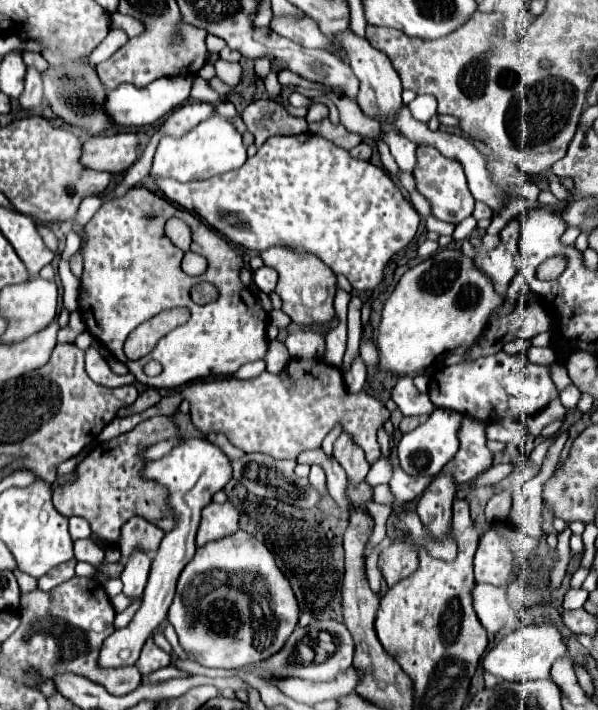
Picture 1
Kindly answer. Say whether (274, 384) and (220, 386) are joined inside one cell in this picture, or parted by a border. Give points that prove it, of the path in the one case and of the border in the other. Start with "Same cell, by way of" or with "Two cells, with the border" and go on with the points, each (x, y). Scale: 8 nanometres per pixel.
Same cell, by way of (248, 395)

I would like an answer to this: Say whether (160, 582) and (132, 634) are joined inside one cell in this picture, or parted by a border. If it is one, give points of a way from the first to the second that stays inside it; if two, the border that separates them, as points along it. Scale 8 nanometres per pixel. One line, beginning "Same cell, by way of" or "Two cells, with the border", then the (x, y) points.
Same cell, by way of (149, 608)

